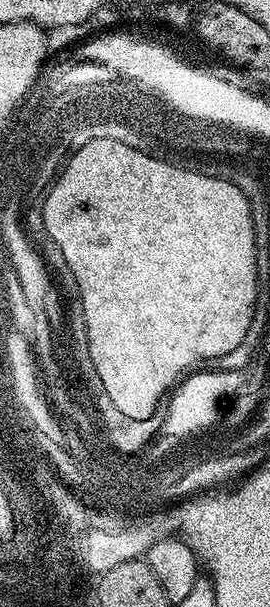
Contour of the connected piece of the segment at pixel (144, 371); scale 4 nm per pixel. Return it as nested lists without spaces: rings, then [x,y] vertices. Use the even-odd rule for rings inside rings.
[[[96,141],[96,145],[88,145],[88,149],[84,149],[84,153],[80,153],[72,165],[68,165],[64,181],[56,185],[52,201],[48,201],[45,218],[48,220],[48,229],[52,229],[52,237],[56,237],[52,245],[60,241],[54,247],[55,252],[64,256],[72,272],[71,280],[84,299],[88,329],[92,329],[92,357],[95,365],[100,365],[100,378],[104,385],[108,385],[112,401],[116,401],[124,413],[132,413],[135,418],[147,418],[154,397],[184,365],[199,357],[208,357],[213,352],[232,349],[243,336],[244,309],[252,310],[252,239],[244,241],[244,197],[236,197],[236,191],[210,187],[210,181],[196,181],[196,177],[190,173],[176,173],[176,169],[148,160],[148,157],[134,153],[131,149],[116,145],[116,141]]]

